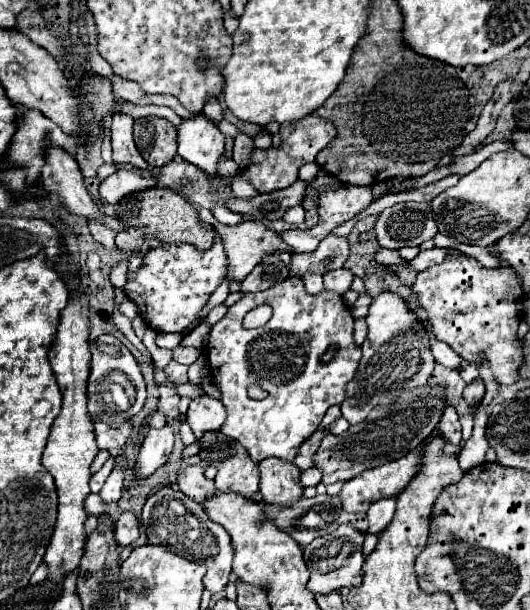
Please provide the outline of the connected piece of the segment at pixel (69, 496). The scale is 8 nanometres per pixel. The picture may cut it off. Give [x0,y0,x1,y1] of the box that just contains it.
[43,294,99,582]

